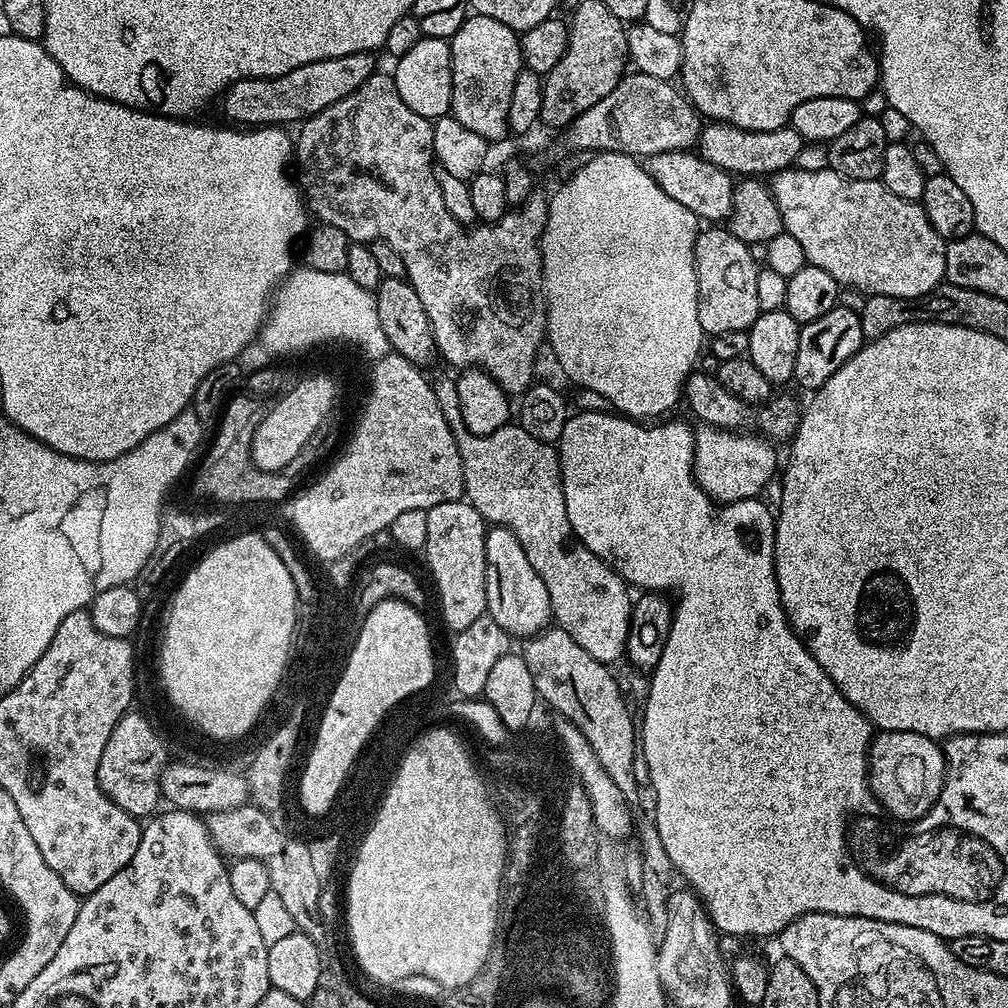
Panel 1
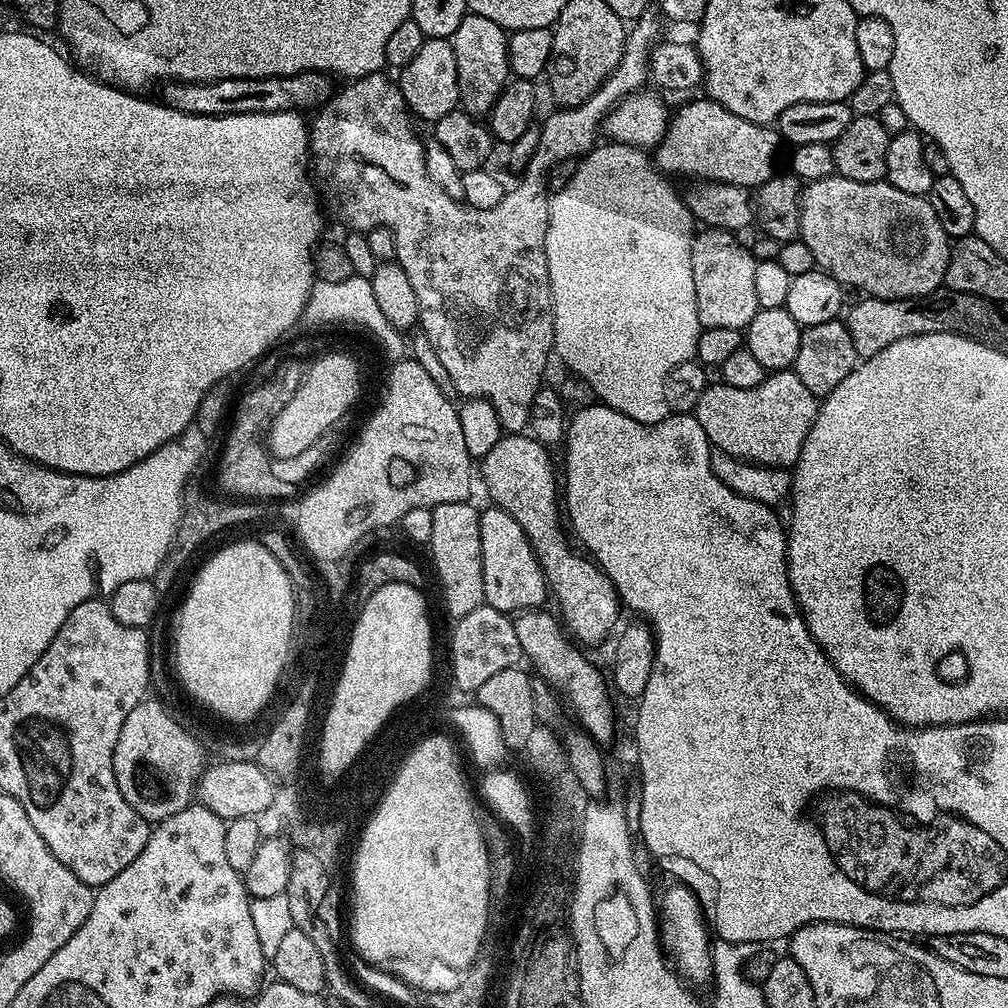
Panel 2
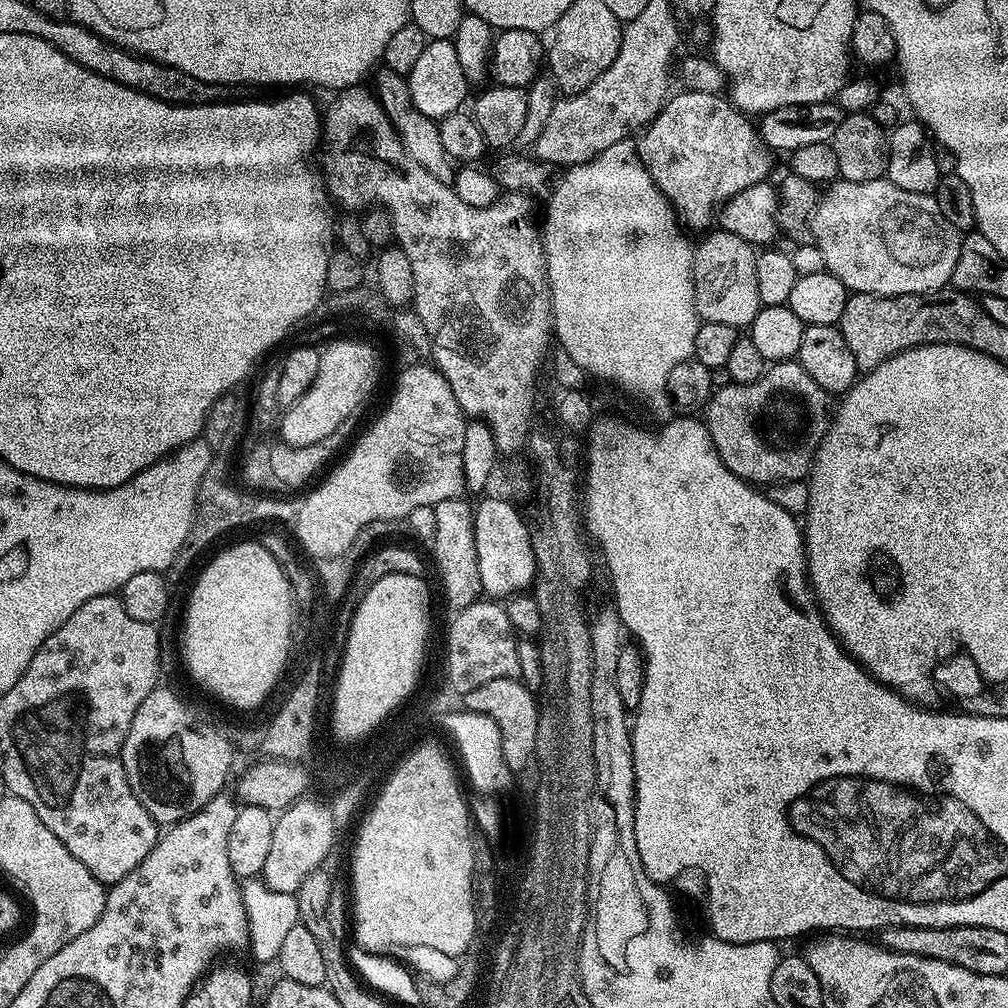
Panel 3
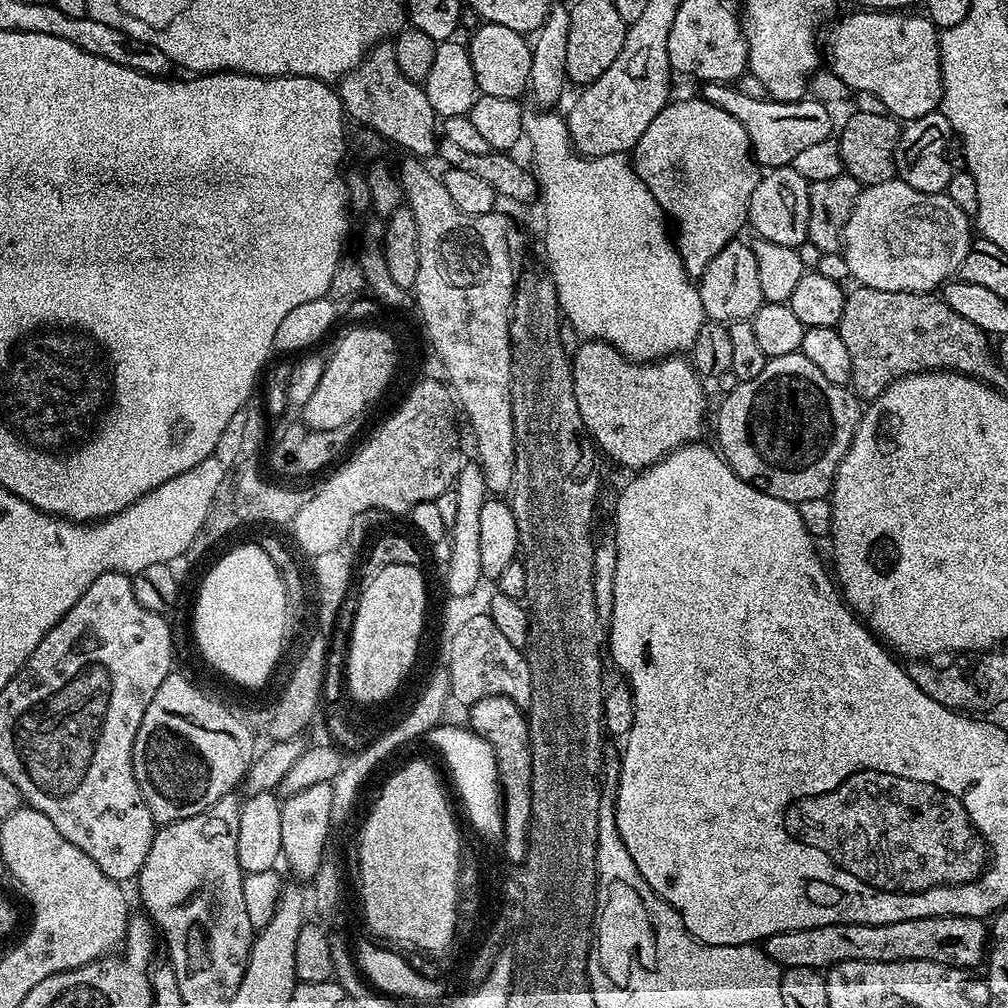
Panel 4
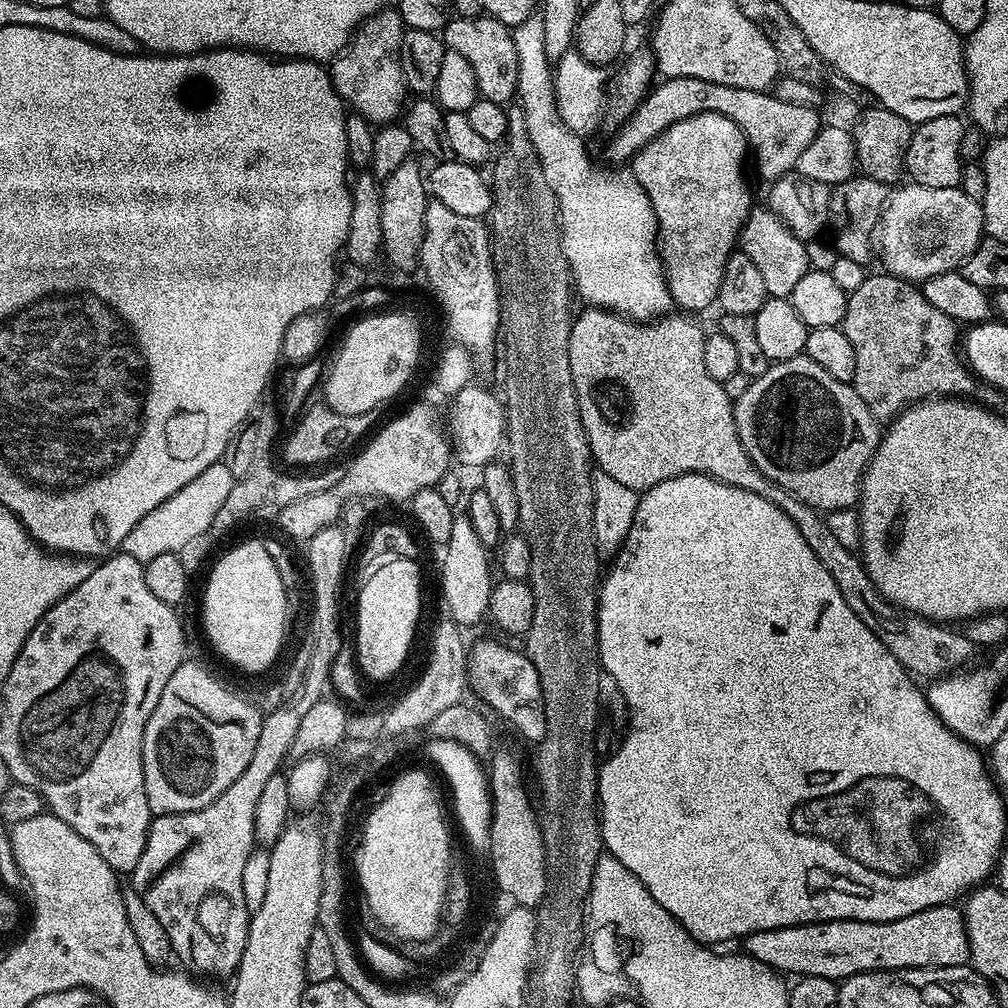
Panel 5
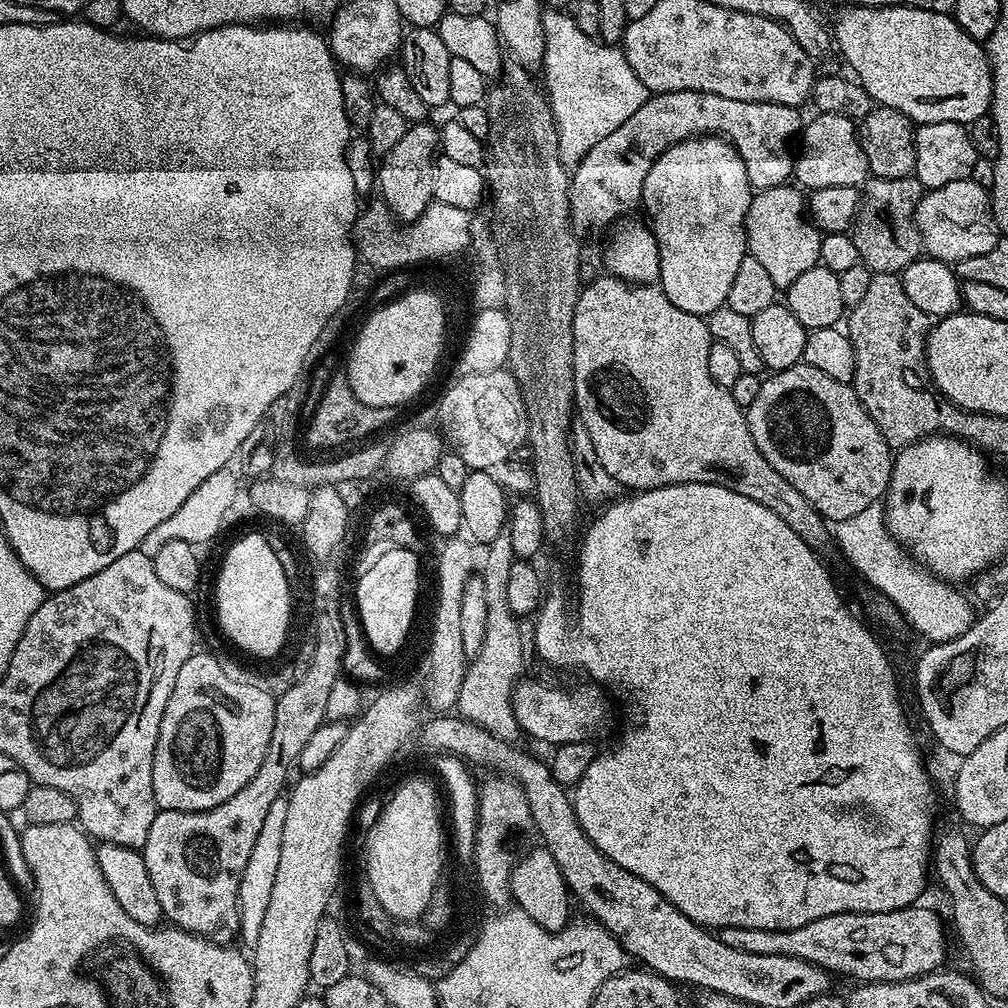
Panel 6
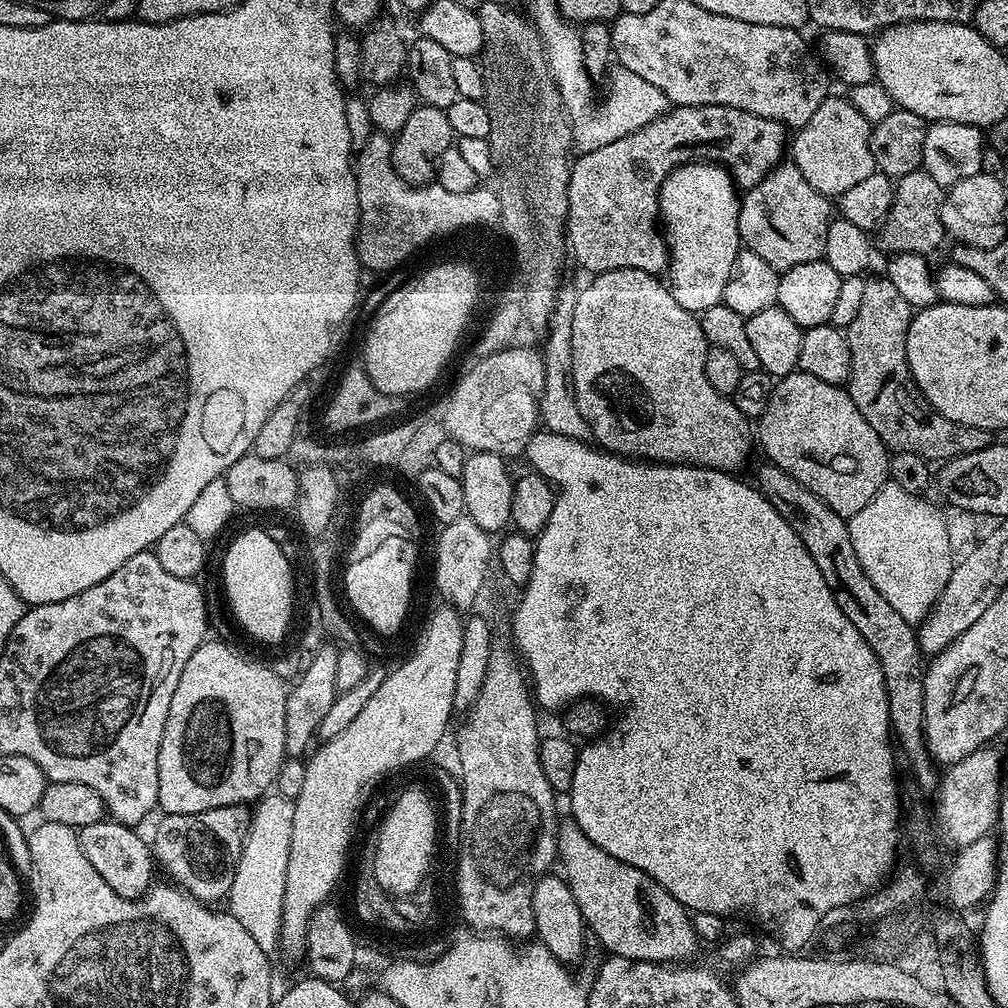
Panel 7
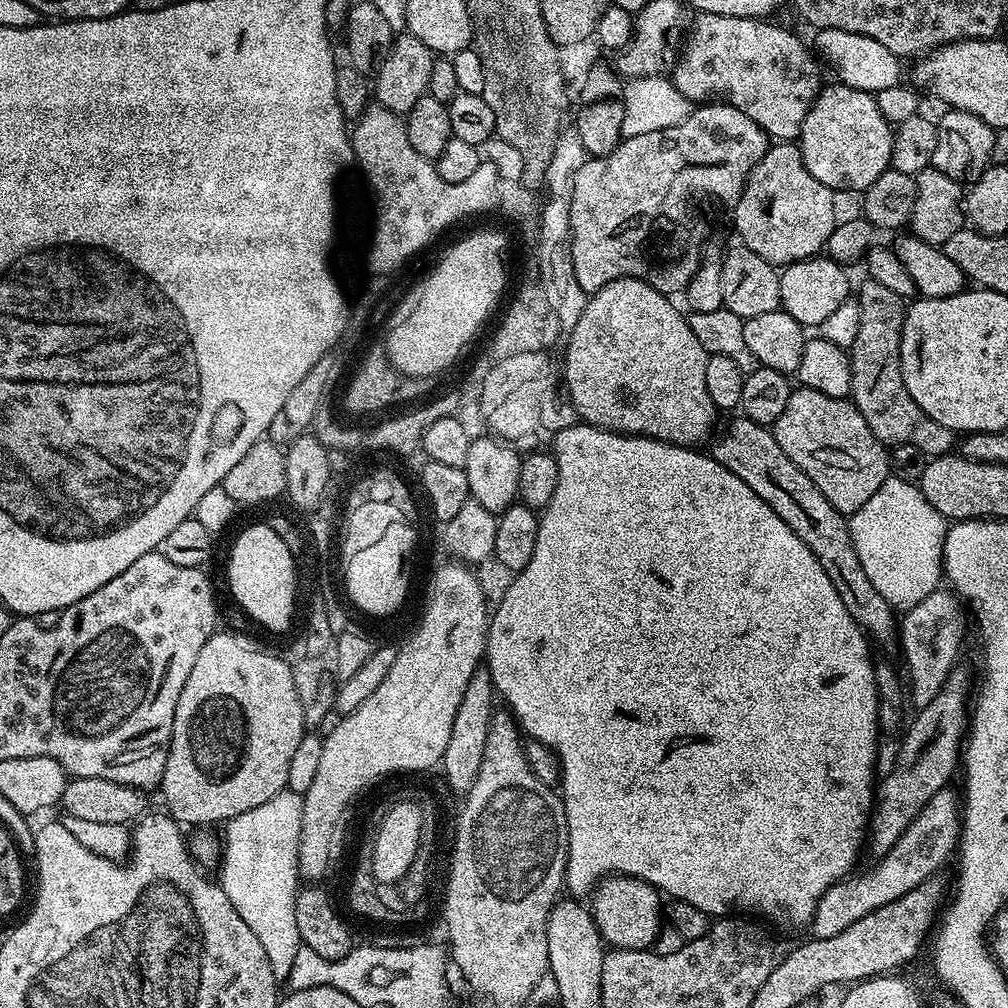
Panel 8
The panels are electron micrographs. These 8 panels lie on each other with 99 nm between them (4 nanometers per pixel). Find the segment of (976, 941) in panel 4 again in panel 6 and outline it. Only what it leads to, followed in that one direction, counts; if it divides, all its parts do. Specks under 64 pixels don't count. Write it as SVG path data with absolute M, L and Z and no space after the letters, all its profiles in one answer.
M920 907L899 908L889 912L830 914L826 918L814 918L814 922L806 922L806 926L798 926L794 930L758 930L746 926L726 926L719 929L718 935L722 942L726 942L726 946L731 946L733 950L746 950L746 954L793 956L802 958L802 962L810 962L814 966L824 968L829 974L835 974L837 977L850 976L856 980L855 982L885 984L928 976L945 967L944 959L948 956L948 936L944 933L944 924L934 909Z

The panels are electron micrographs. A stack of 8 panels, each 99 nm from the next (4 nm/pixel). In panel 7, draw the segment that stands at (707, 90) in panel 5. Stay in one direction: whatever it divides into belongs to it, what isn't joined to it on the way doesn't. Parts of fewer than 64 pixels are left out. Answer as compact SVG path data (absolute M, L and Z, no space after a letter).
M676 106L664 113L654 122L626 134L626 138L618 138L618 142L609 142L607 146L598 146L598 150L577 155L571 161L568 173L568 223L566 233L570 236L573 261L581 264L588 274L599 274L610 270L622 270L623 268L637 268L653 274L660 274L668 267L668 243L664 241L661 225L658 223L660 214L660 184L670 175L675 168L681 168L684 164L693 162L715 162L728 169L732 173L732 179L740 190L747 190L758 186L766 178L766 174L781 163L786 152L786 129L784 125L774 122L770 118L758 118L758 114L750 114L746 110L738 110L734 106Z

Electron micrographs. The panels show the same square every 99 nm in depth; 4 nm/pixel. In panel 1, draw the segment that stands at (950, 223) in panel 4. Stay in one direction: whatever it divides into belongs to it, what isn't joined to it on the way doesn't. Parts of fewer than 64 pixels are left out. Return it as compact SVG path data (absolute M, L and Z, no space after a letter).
M793 166L771 177L770 187L782 214L784 231L802 246L809 264L826 270L845 289L857 288L868 296L918 298L932 292L944 280L946 241L930 226L923 204L890 194L880 180L848 180L831 168L811 172Z

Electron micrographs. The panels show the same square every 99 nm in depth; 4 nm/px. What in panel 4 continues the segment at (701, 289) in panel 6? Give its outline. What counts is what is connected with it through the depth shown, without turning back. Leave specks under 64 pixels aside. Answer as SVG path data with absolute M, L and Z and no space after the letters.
M703 98L673 99L661 110L658 118L646 126L646 134L638 138L630 159L638 178L646 182L646 190L650 190L650 194L654 194L660 203L661 212L676 219L676 232L680 237L675 237L674 243L680 261L684 263L689 277L699 278L706 266L714 262L718 250L741 235L740 227L745 227L748 219L750 198L762 175L752 155L752 147L748 144L748 135L742 122Z

